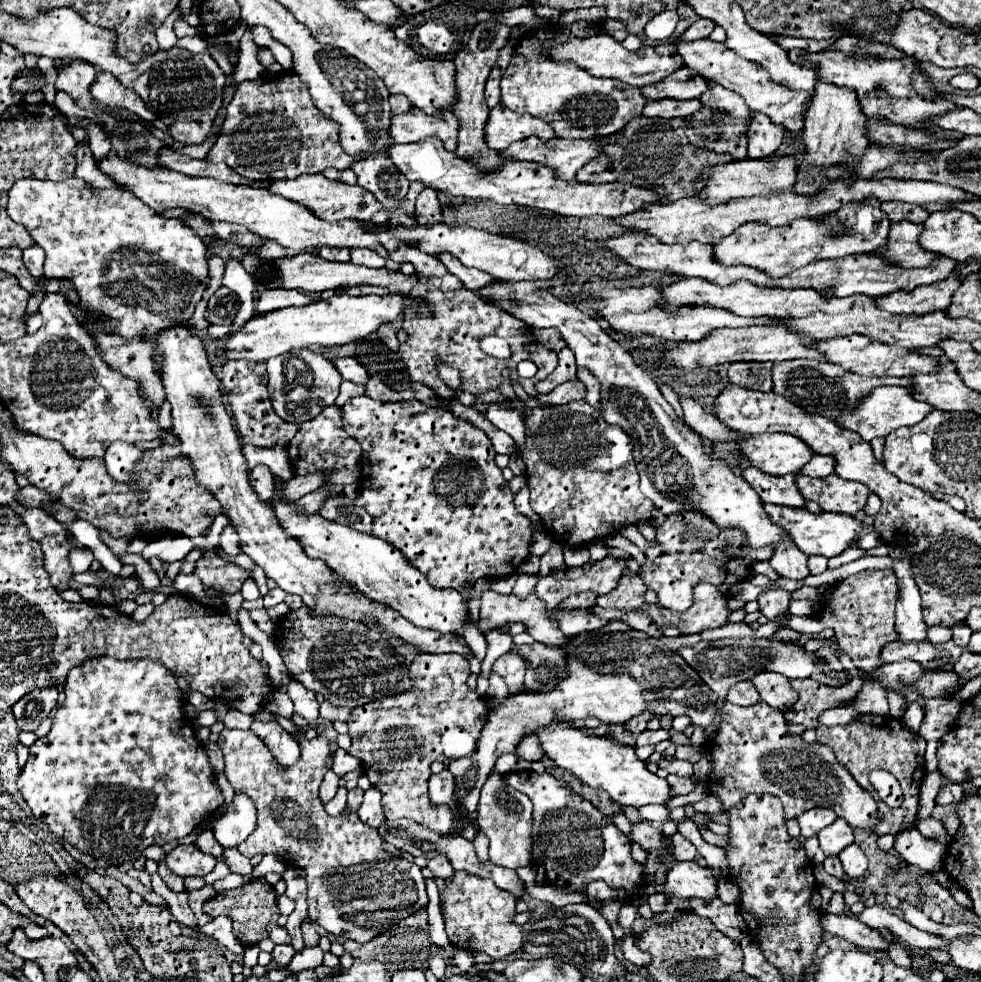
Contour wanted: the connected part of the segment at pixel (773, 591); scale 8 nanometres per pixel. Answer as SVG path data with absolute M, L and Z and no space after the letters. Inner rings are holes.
M771 587L767 591L763 591L759 597L759 611L767 617L767 619L775 619L779 615L789 613L789 601L791 601L791 593L781 589L781 587Z

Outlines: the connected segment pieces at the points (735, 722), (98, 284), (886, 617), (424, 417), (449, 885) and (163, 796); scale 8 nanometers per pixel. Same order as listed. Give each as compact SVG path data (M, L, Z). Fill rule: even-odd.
M759 701L751 707L737 707L737 705L725 703L723 709L721 709L721 725L719 725L717 733L707 739L705 747L707 747L707 751L713 759L713 767L711 767L711 773L707 777L707 789L723 805L719 815L707 813L713 823L727 825L729 823L727 811L735 803L739 803L741 797L745 797L749 793L769 793L769 795L779 797L781 803L783 803L786 820L799 817L807 809L827 807L827 809L833 809L839 817L843 817L853 829L857 829L857 827L873 829L879 823L875 799L869 793L865 793L863 787L857 785L857 781L845 771L845 767L841 767L841 763L837 763L837 757L833 755L833 749L825 747L817 741L805 743L799 735L789 735L785 717L779 711L767 707L767 703L763 703L763 701Z
M71 177L67 181L39 181L39 179L19 179L11 191L9 191L9 205L7 205L9 217L15 223L21 223L27 233L33 237L33 241L45 249L47 259L45 259L45 275L47 277L61 277L61 279L69 279L75 289L79 291L81 297L81 307L85 307L91 313L103 313L105 317L109 317L109 321L117 321L117 333L123 337L153 337L157 335L161 329L169 329L175 325L185 325L187 319L193 315L193 309L197 305L197 301L203 295L203 289L209 281L209 269L207 269L207 249L203 245L203 241L193 233L193 229L185 227L181 223L181 219L165 219L163 215L149 211L149 207L145 207L145 203L141 203L137 197L129 195L123 189L117 187L109 187L109 189L93 189L91 185L87 185L83 179L79 177Z
M867 569L857 575L851 575L837 583L833 599L821 607L817 615L811 617L811 623L819 623L835 629L837 643L851 657L853 665L861 671L873 671L873 667L881 667L881 651L887 643L897 641L895 631L895 603L897 603L897 575L893 571Z
M353 397L345 403L343 407L343 429L359 441L363 449L361 457L361 479L359 479L359 495L355 499L357 505L369 511L373 515L373 535L385 539L387 543L393 543L393 547L401 549L405 559L417 567L433 587L453 587L457 591L463 591L465 585L473 585L477 579L487 577L507 577L517 573L517 567L529 557L529 547L531 547L531 521L517 513L513 505L513 493L507 485L507 481L501 475L501 469L495 465L495 449L489 441L489 437L475 425L455 419L451 411L447 409L433 409L423 405L421 401L403 401L403 403L383 403L383 401L373 401L369 397Z
M453 871L453 877L445 881L445 889L439 891L439 899L445 931L455 947L473 953L481 951L493 959L503 959L521 949L523 931L521 925L513 923L517 899L511 893L499 889L491 879L475 877L465 871Z
M95 657L95 659L87 659L85 663L73 667L67 673L65 679L65 701L63 705L57 709L55 717L53 717L53 727L51 731L43 737L37 739L31 747L29 747L29 761L23 767L21 775L19 775L19 789L23 799L27 801L27 805L31 807L33 815L39 815L39 819L55 833L61 835L65 841L69 841L71 845L75 845L79 851L89 853L95 859L103 859L107 865L121 865L125 861L135 861L143 855L145 847L149 845L163 845L167 841L175 841L181 839L185 835L189 835L203 819L207 819L209 815L213 815L217 811L217 807L223 803L223 795L213 779L213 769L209 765L207 753L203 749L203 745L197 741L195 737L195 729L193 723L183 715L183 705L185 701L181 699L177 681L173 677L173 673L169 669L165 669L161 663L151 661L151 659L113 659L113 657ZM119 745L133 745L133 751L123 749ZM93 787L99 787L95 797L93 797Z

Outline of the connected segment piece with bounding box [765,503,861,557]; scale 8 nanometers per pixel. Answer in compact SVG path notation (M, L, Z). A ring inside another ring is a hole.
M765 503L765 513L773 523L779 527L785 527L789 531L789 537L793 537L793 543L799 551L805 555L825 555L825 557L835 557L849 545L853 545L853 537L859 535L861 531L861 521L853 519L851 515L843 513L811 513L807 509L797 509L797 507L777 507L777 505L767 505Z

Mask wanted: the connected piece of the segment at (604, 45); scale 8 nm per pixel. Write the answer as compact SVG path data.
M605 33L593 35L589 39L571 37L565 43L557 43L553 47L545 49L543 55L557 61L557 63L569 61L569 63L585 69L593 77L621 79L623 83L629 83L633 87L645 87L655 81L661 81L663 77L671 75L673 71L683 67L683 59L681 59L681 55L677 55L675 43L659 43L655 47L643 45L639 51L627 51L619 41L615 41L611 35L605 35Z

